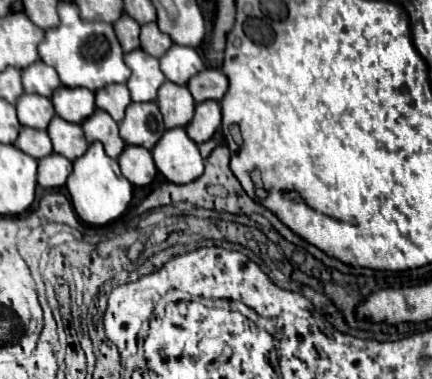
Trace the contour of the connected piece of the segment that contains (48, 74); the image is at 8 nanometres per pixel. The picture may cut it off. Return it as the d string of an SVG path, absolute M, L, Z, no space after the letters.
M36 61L34 65L22 71L22 85L26 93L38 93L42 97L52 97L54 89L62 87L62 81L50 65L46 65L44 61Z

